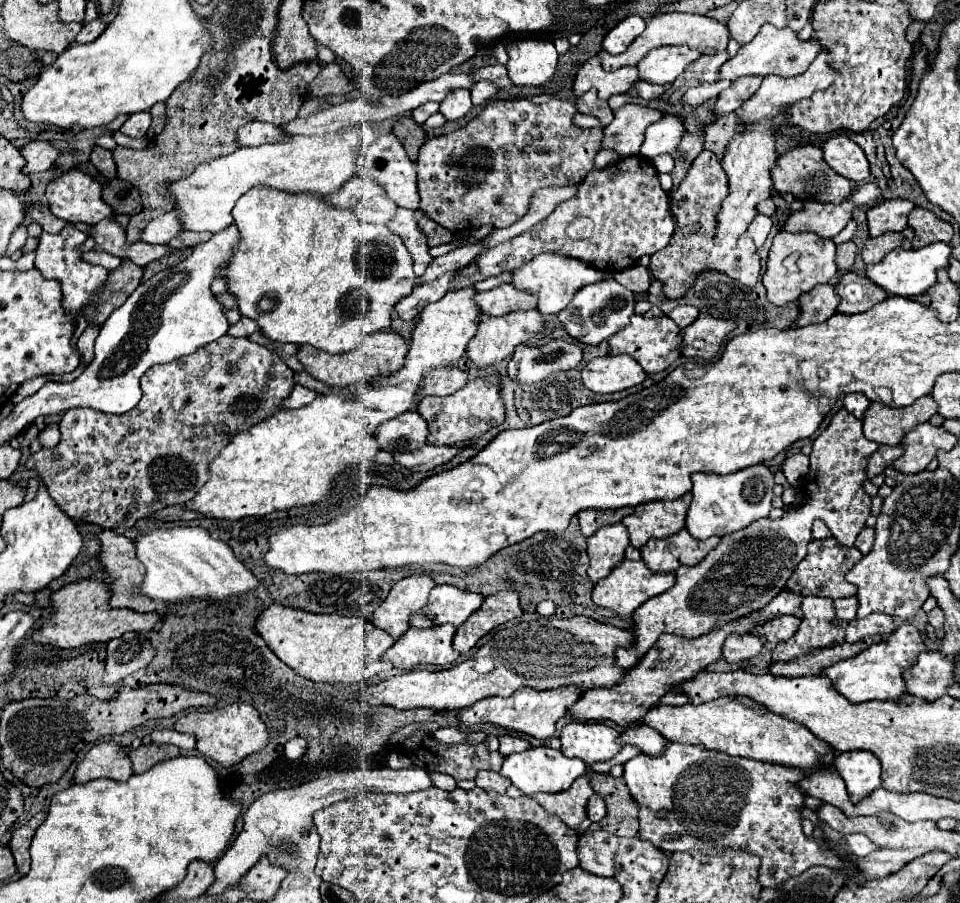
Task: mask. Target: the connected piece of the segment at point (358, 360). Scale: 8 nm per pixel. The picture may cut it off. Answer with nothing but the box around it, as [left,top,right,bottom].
[296,330,408,386]

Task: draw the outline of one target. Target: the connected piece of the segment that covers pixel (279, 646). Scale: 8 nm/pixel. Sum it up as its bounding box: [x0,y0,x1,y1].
[256,604,394,686]

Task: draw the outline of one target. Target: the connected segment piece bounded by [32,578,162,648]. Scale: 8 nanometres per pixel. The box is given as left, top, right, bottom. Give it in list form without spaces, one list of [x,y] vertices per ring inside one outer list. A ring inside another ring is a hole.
[[[96,578],[78,580],[62,590],[52,594],[52,618],[44,622],[44,626],[32,636],[34,642],[52,644],[56,648],[80,648],[90,642],[108,642],[112,638],[120,638],[124,632],[150,632],[162,616],[158,612],[140,614],[134,610],[114,610],[110,608],[112,588]]]

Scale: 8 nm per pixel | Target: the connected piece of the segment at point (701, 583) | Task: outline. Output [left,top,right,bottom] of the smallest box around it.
[616,408,878,668]

